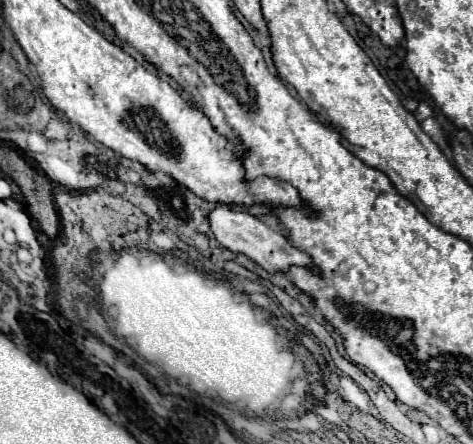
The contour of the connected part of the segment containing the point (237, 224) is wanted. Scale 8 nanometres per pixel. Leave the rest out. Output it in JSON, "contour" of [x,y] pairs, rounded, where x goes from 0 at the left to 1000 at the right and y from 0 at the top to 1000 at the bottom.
{"contour":[[[459,466],[446,484],[442,484],[442,502],[446,502],[446,520],[459,534],[459,543],[488,561],[493,570],[514,570],[526,583],[535,583],[543,597],[552,597],[560,610],[569,615],[598,615],[611,610],[619,597],[628,601],[645,601],[662,615],[674,615],[670,597],[662,597],[658,579],[641,565],[632,565],[628,556],[615,552],[611,538],[603,538],[594,525],[586,525],[581,516],[573,516],[564,502],[556,502],[552,493],[514,480],[514,475],[493,475],[484,466]]]}

